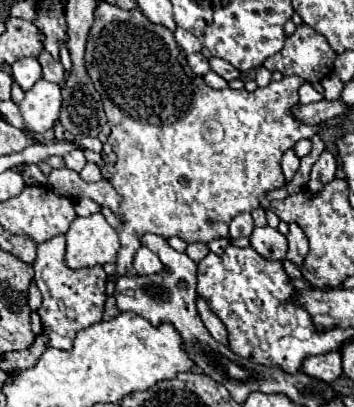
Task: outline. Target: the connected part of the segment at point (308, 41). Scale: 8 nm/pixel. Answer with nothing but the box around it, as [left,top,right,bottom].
[264,24,336,82]

